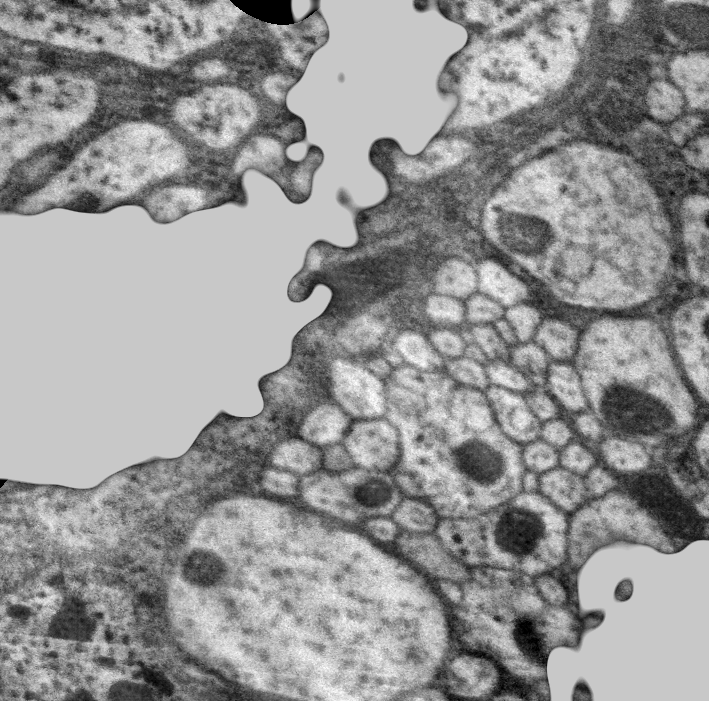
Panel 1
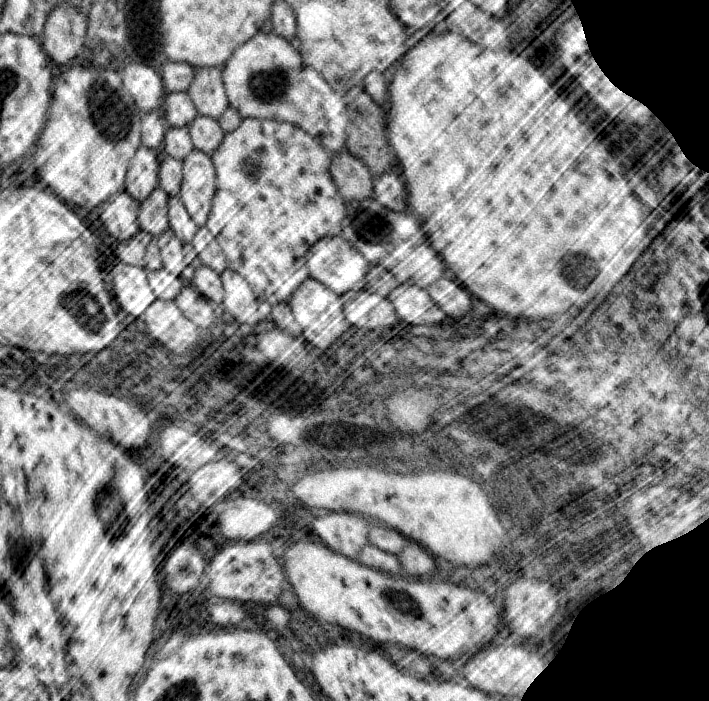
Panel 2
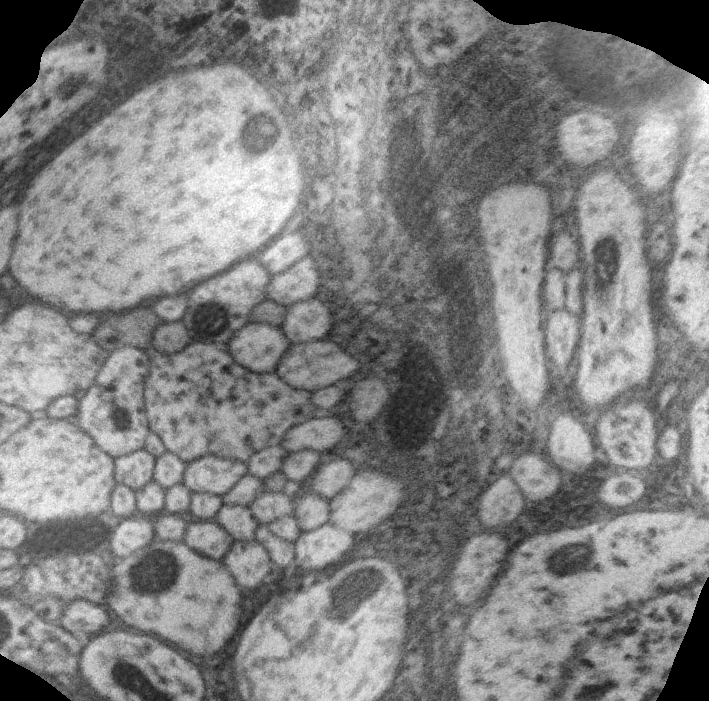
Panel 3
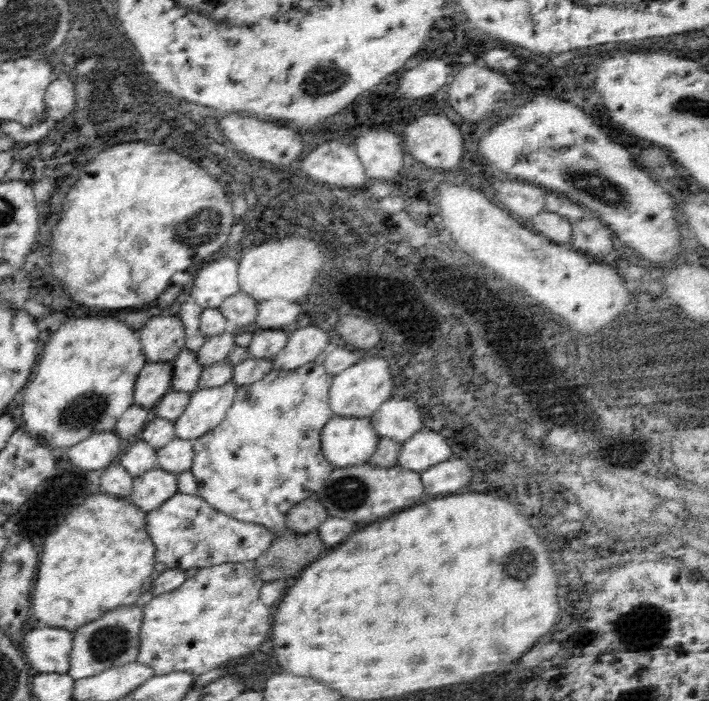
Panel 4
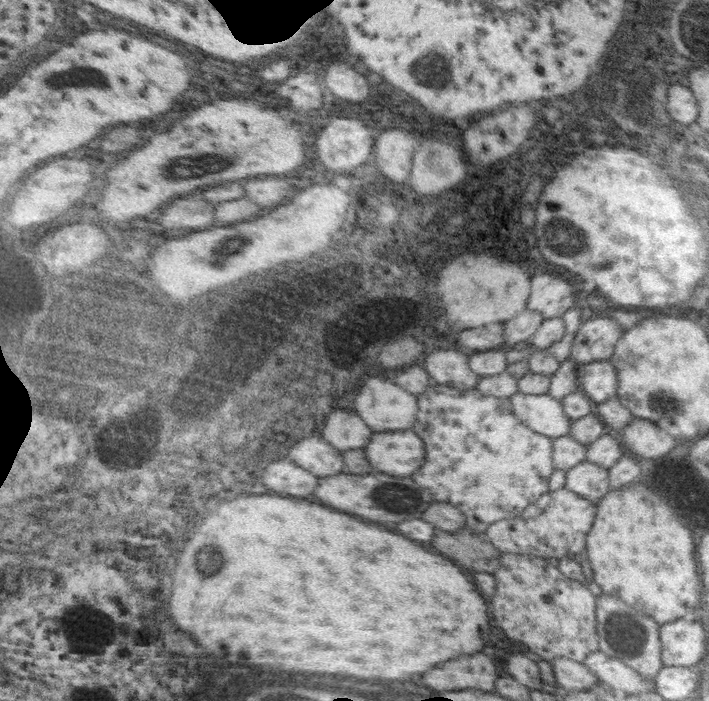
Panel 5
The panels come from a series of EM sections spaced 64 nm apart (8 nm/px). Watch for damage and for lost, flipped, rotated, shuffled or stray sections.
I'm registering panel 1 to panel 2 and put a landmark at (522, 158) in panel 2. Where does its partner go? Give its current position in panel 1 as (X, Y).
(305, 628)

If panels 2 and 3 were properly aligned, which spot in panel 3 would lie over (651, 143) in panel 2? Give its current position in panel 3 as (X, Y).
(120, 48)

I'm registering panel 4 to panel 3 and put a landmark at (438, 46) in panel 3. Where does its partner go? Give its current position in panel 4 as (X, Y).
(705, 446)

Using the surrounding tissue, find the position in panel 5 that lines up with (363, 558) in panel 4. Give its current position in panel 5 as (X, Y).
(393, 554)

